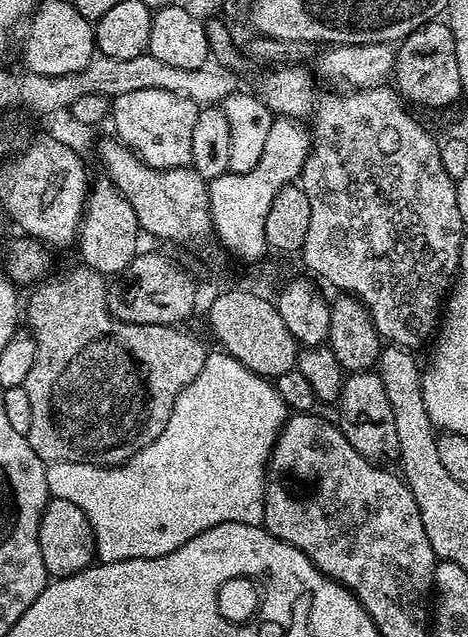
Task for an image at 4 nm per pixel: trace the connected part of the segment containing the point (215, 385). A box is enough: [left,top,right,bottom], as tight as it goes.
[47,356,288,564]

